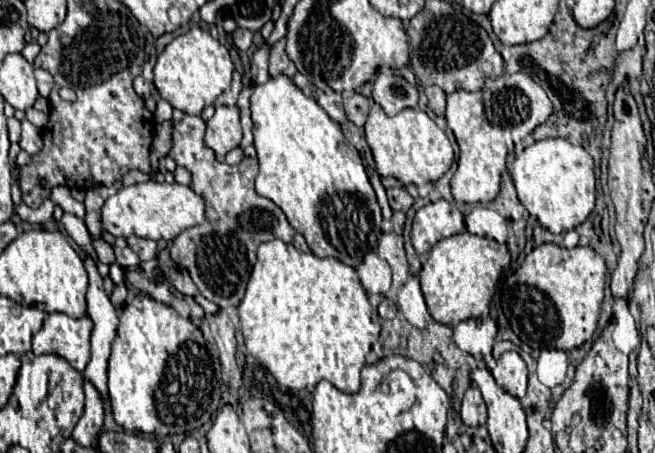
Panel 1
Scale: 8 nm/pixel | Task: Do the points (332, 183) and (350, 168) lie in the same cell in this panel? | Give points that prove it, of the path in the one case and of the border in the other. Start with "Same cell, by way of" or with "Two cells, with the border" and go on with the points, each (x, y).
Same cell, by way of (340, 171)

